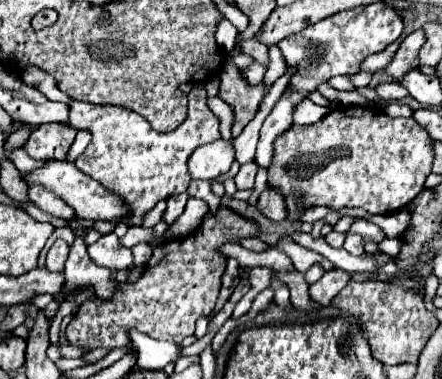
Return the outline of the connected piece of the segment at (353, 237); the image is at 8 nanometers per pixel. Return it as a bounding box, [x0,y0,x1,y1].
[344,233,364,255]

